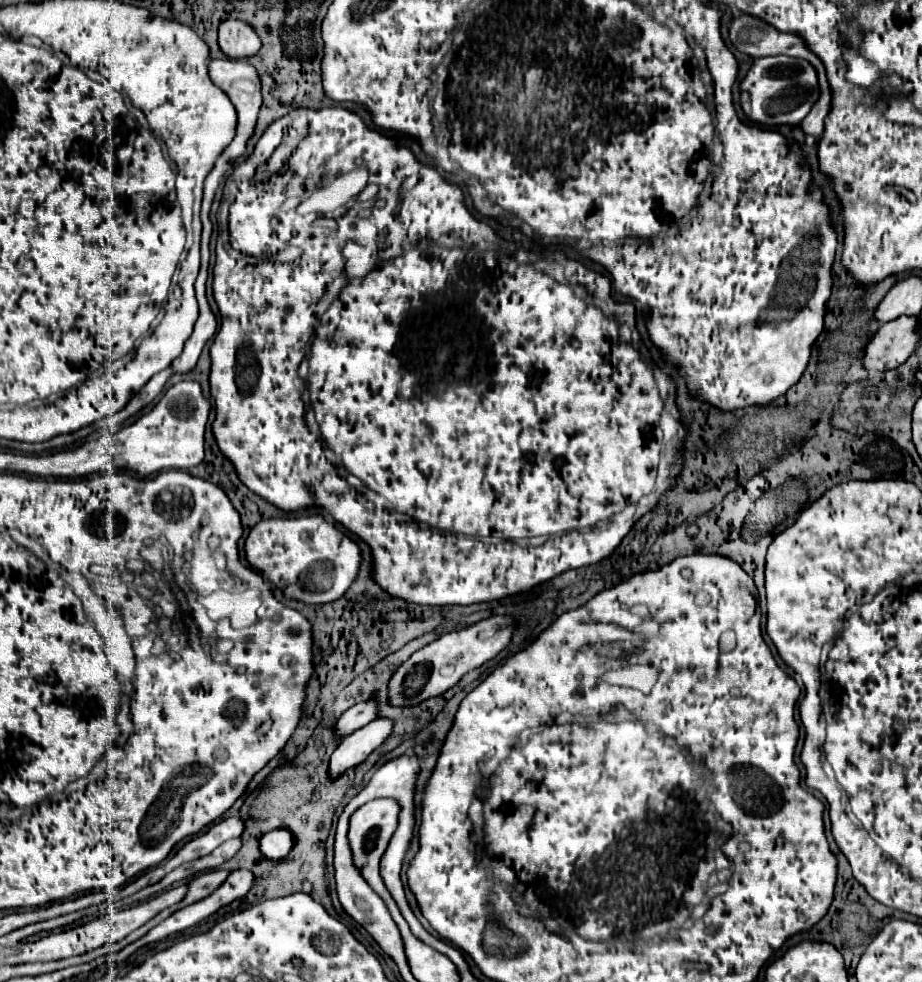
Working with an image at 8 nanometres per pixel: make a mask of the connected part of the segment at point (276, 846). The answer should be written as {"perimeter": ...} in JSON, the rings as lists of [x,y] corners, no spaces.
{"perimeter":[[[273,829],[261,837],[261,853],[267,859],[281,861],[283,857],[289,855],[291,847],[293,847],[293,837],[287,829]]]}

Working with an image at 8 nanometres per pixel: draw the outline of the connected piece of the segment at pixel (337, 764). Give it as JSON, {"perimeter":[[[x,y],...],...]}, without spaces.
{"perimeter":[[[379,717],[375,721],[371,721],[367,727],[361,727],[359,731],[351,733],[349,737],[345,737],[339,747],[335,749],[335,753],[331,755],[331,775],[337,777],[341,773],[345,773],[347,769],[359,765],[361,761],[365,761],[365,757],[375,751],[393,731],[395,721],[389,717]]]}

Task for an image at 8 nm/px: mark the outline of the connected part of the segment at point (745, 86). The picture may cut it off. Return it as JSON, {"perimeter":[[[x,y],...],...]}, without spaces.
{"perimeter":[[[761,57],[753,61],[747,77],[741,81],[741,93],[747,95],[747,101],[741,101],[741,107],[749,119],[761,125],[797,125],[813,109],[819,99],[819,79],[815,67],[805,59],[795,57]]]}

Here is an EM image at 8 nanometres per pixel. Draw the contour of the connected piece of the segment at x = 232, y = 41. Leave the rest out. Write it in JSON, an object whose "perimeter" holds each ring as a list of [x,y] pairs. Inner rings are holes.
{"perimeter":[[[227,19],[219,25],[219,47],[227,57],[243,59],[261,49],[261,39],[251,25],[237,19]]]}

